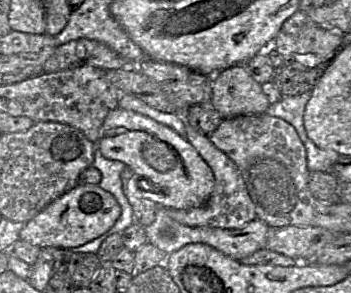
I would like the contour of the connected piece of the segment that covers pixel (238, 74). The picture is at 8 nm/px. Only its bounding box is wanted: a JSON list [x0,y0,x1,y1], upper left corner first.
[210,65,271,118]

